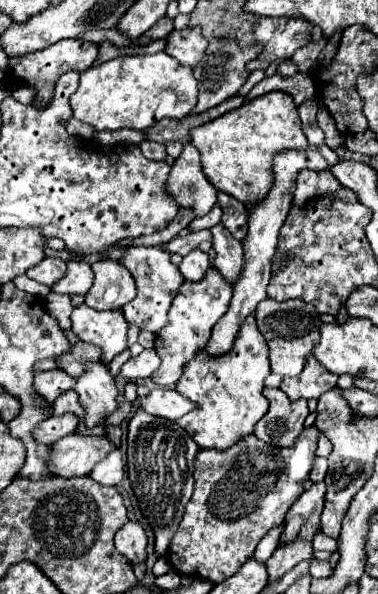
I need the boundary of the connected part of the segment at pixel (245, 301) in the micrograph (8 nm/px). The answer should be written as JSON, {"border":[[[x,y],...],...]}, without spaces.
{"border":[[[309,146],[303,150],[285,150],[279,152],[273,158],[273,188],[269,190],[269,196],[265,196],[263,202],[255,204],[249,210],[249,232],[243,240],[245,248],[245,268],[241,270],[241,276],[237,278],[237,286],[233,286],[233,298],[229,304],[229,310],[223,314],[223,318],[213,326],[211,338],[207,342],[209,354],[223,354],[225,350],[231,350],[231,344],[239,332],[241,322],[255,312],[257,304],[267,298],[265,286],[269,284],[271,276],[271,258],[277,248],[277,236],[279,230],[289,214],[291,202],[293,202],[293,184],[297,184],[297,172],[299,170],[329,170],[333,164],[339,162],[337,152],[333,152],[329,146]]]}

